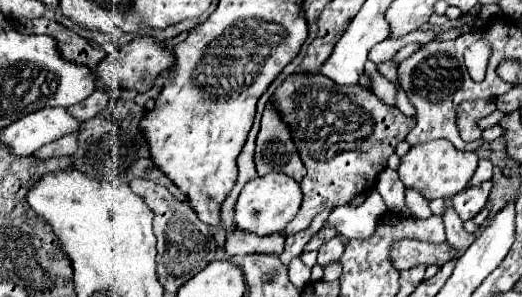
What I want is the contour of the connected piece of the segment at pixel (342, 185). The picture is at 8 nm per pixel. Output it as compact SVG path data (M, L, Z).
M293 74L289 76L269 98L269 102L279 110L279 116L289 124L293 142L299 150L299 156L303 164L307 166L307 174L301 180L303 188L303 206L299 214L287 224L285 234L295 234L305 228L309 228L311 220L321 214L323 210L333 210L335 206L347 204L355 194L369 192L375 188L377 176L387 166L387 158L395 152L397 144L407 138L407 134L415 126L415 116L405 116L397 106L385 104L381 98L377 98L371 90L359 84L351 86L339 86L337 82L331 82L323 74Z

